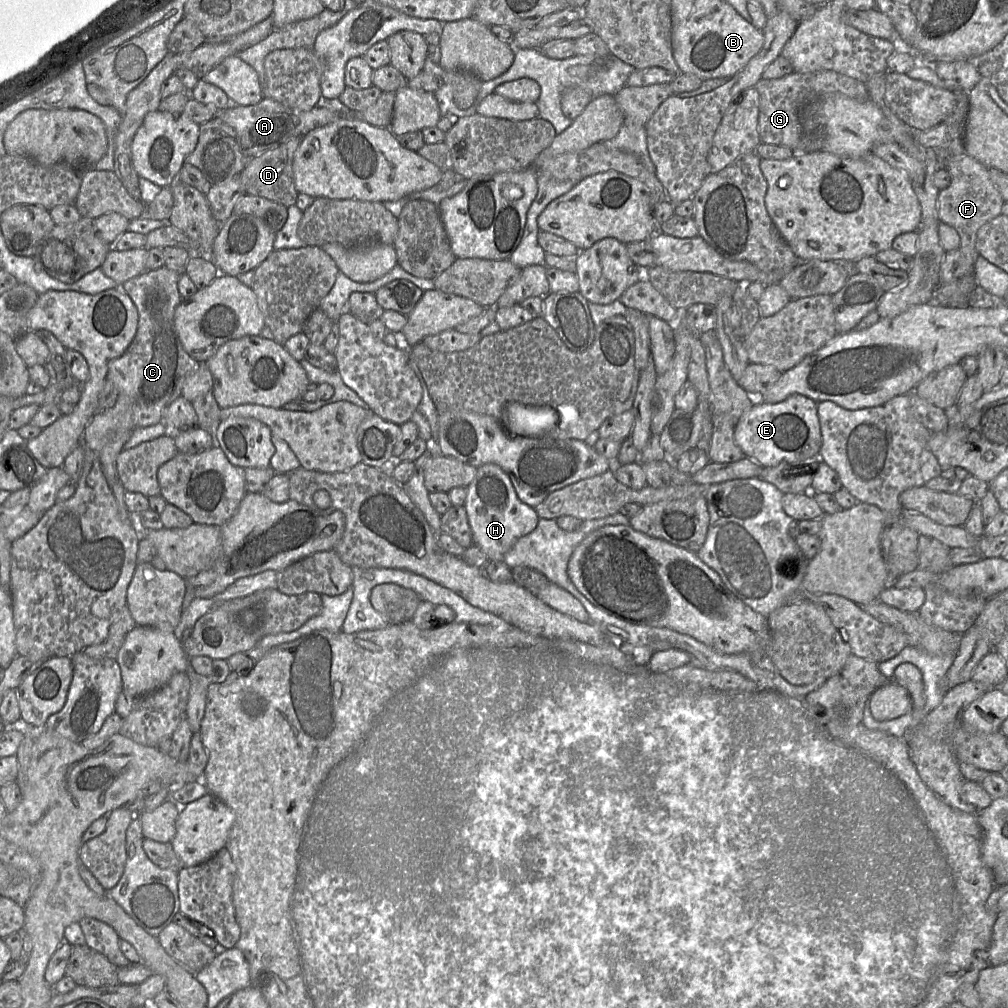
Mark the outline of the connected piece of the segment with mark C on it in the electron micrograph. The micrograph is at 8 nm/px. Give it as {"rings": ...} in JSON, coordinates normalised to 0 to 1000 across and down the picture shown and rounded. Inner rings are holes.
{"rings":[[[163,264],[144,269],[119,284],[136,306],[137,322],[124,349],[108,359],[105,377],[97,395],[96,409],[101,409],[111,404],[118,393],[123,393],[124,411],[120,415],[120,424],[98,449],[101,467],[109,483],[119,478],[115,456],[132,427],[161,419],[162,408],[181,393],[185,375],[198,361],[183,347],[173,322],[173,310],[181,299],[177,289],[180,272]]]}

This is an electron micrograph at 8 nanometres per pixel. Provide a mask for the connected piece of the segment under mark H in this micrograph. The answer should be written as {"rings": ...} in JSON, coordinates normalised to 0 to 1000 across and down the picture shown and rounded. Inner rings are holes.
{"rings":[[[488,459],[473,464],[470,475],[463,482],[459,502],[467,524],[469,541],[474,542],[485,557],[499,556],[508,541],[518,532],[528,528],[536,515],[531,504],[514,494],[505,472],[497,463]]]}

